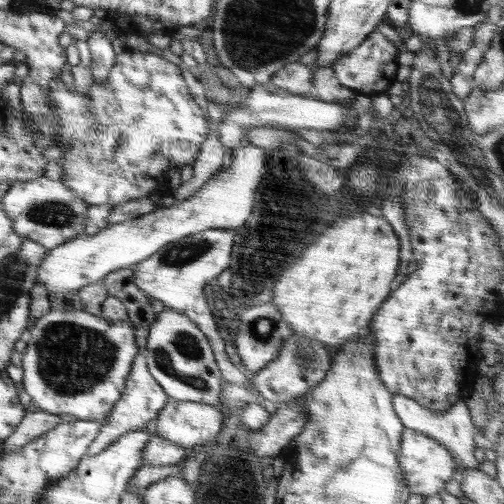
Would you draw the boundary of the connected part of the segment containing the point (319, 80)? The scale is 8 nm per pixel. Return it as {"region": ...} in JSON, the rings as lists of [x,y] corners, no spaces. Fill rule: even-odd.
{"region":[[[318,66],[313,75],[313,95],[326,102],[337,102],[338,100],[357,100],[359,94],[354,89],[348,88],[338,82],[331,66]]]}

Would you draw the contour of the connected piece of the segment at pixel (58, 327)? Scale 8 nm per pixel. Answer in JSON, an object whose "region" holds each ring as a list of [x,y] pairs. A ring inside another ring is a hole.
{"region":[[[56,308],[51,309],[47,314],[38,319],[35,326],[29,328],[29,331],[30,339],[28,340],[26,351],[20,355],[23,367],[23,390],[30,395],[31,400],[40,407],[40,410],[56,415],[71,415],[80,420],[102,420],[102,418],[106,417],[106,414],[112,410],[112,406],[120,400],[124,392],[126,379],[132,370],[132,361],[134,361],[138,351],[142,349],[138,346],[136,340],[134,340],[134,333],[129,320],[112,323],[84,310]]]}

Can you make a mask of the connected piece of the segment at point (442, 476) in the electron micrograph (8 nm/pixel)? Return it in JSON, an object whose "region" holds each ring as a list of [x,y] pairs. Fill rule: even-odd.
{"region":[[[405,427],[400,440],[400,452],[398,452],[399,466],[404,471],[404,483],[410,489],[410,494],[437,494],[444,490],[446,483],[456,478],[457,464],[453,454],[436,441],[436,439],[422,432]]]}

